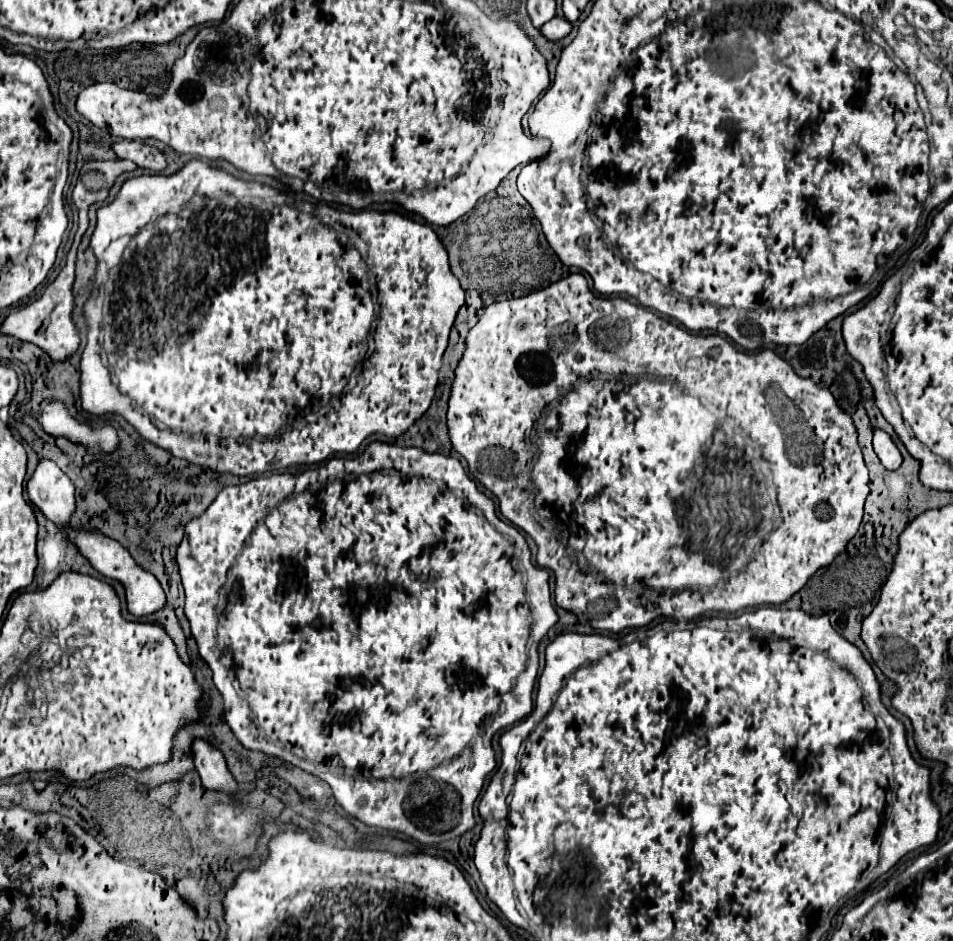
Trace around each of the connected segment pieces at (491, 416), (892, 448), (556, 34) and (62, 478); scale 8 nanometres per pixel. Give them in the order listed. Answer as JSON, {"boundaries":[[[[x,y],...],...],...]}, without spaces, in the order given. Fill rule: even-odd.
{"boundaries":[[[[570,274],[570,276],[566,276],[566,278],[562,278],[562,280],[558,280],[558,282],[556,282],[556,284],[550,284],[550,286],[548,286],[548,288],[542,288],[542,290],[538,290],[538,292],[532,292],[532,294],[528,294],[528,296],[524,296],[524,298],[512,298],[512,300],[506,300],[506,302],[496,302],[496,304],[492,304],[492,306],[488,306],[488,308],[486,308],[486,310],[484,310],[484,314],[482,314],[482,318],[480,318],[480,320],[478,320],[478,324],[476,324],[476,326],[474,326],[474,328],[472,328],[472,330],[470,330],[470,332],[468,332],[468,336],[466,336],[466,348],[464,348],[464,352],[462,352],[462,358],[460,358],[460,362],[458,362],[458,366],[456,366],[456,370],[454,370],[454,382],[452,382],[452,390],[450,390],[450,400],[448,400],[448,414],[446,414],[446,418],[448,418],[448,438],[450,438],[450,444],[452,444],[452,448],[454,448],[454,452],[458,452],[458,454],[460,454],[460,456],[464,456],[464,458],[466,458],[466,462],[468,462],[468,468],[470,468],[470,474],[472,474],[472,476],[474,476],[474,478],[476,478],[476,480],[478,480],[478,482],[480,482],[480,484],[482,484],[482,486],[484,486],[484,488],[486,488],[486,490],[490,490],[490,492],[492,492],[492,494],[494,494],[494,496],[496,496],[496,498],[498,498],[498,506],[500,506],[500,514],[502,514],[502,516],[504,516],[504,518],[506,518],[506,520],[510,520],[510,522],[512,522],[512,524],[514,524],[514,526],[516,526],[516,528],[520,528],[520,530],[524,530],[524,532],[526,532],[526,534],[528,534],[528,536],[532,536],[532,538],[534,538],[534,542],[536,542],[536,546],[538,546],[538,556],[536,556],[536,560],[538,560],[538,564],[540,564],[540,566],[542,566],[542,568],[548,568],[548,570],[552,570],[552,572],[554,572],[554,576],[556,576],[556,590],[554,590],[554,594],[556,594],[556,598],[554,598],[554,602],[556,602],[556,606],[558,606],[558,608],[564,608],[564,610],[566,610],[566,612],[572,612],[572,614],[578,614],[578,620],[580,620],[580,622],[582,622],[582,624],[584,624],[584,622],[590,622],[590,626],[592,626],[592,628],[596,628],[596,630],[608,630],[608,632],[620,632],[620,630],[624,630],[624,628],[640,628],[640,627],[645,627],[645,626],[647,626],[647,625],[648,625],[648,624],[650,624],[650,622],[654,622],[654,620],[656,620],[656,618],[660,618],[660,616],[666,616],[666,618],[670,618],[670,606],[672,606],[672,608],[674,608],[674,610],[676,610],[676,612],[680,612],[680,616],[688,616],[688,614],[686,614],[686,610],[690,610],[690,618],[694,618],[694,616],[698,616],[698,614],[702,614],[702,612],[710,612],[710,610],[716,610],[716,612],[730,612],[730,614],[732,614],[732,612],[738,612],[738,610],[742,610],[742,608],[750,608],[750,606],[760,606],[760,604],[770,604],[770,602],[772,602],[772,604],[784,604],[784,602],[786,602],[786,600],[788,600],[788,598],[790,598],[790,596],[794,596],[794,594],[796,594],[796,592],[798,592],[798,590],[800,590],[800,588],[802,588],[802,586],[804,586],[804,584],[806,584],[806,582],[808,582],[808,580],[810,580],[810,576],[812,576],[812,574],[814,574],[814,572],[816,572],[816,570],[820,570],[820,568],[824,568],[824,566],[828,566],[828,564],[832,564],[832,562],[834,562],[834,558],[836,558],[836,556],[838,556],[838,554],[842,554],[842,552],[844,552],[844,550],[846,550],[846,546],[848,546],[848,542],[850,542],[850,540],[852,540],[852,538],[854,538],[854,536],[856,536],[856,532],[858,532],[858,528],[860,528],[860,522],[862,522],[862,514],[864,514],[864,500],[866,500],[866,496],[868,496],[868,492],[870,492],[870,490],[868,490],[868,468],[866,468],[866,464],[864,464],[864,458],[862,458],[862,452],[860,452],[860,446],[858,446],[858,440],[856,440],[856,438],[858,438],[858,434],[856,434],[856,428],[854,428],[854,422],[852,422],[852,418],[850,418],[850,414],[846,414],[846,412],[844,412],[844,410],[842,410],[842,408],[840,408],[840,406],[838,406],[838,404],[836,404],[836,400],[834,400],[834,396],[832,396],[832,392],[830,392],[830,390],[826,390],[826,388],[820,388],[820,386],[818,386],[818,384],[814,384],[814,382],[812,382],[812,380],[808,380],[808,378],[800,378],[800,376],[796,376],[796,372],[794,372],[794,370],[792,370],[792,368],[790,368],[790,364],[788,364],[788,362],[784,362],[784,360],[782,360],[782,358],[780,358],[780,356],[776,356],[776,354],[774,354],[774,352],[772,352],[772,350],[760,350],[760,352],[744,352],[744,350],[738,350],[738,348],[734,348],[734,344],[730,344],[730,342],[728,342],[728,340],[726,340],[726,338],[722,338],[722,336],[718,336],[718,334],[696,334],[696,332],[688,332],[688,330],[684,330],[684,328],[680,328],[680,326],[676,326],[676,324],[672,324],[672,322],[668,322],[668,320],[664,320],[664,318],[658,318],[658,316],[656,316],[656,314],[654,314],[654,312],[650,312],[650,310],[644,310],[644,308],[642,308],[642,306],[640,306],[640,304],[632,304],[632,302],[628,302],[628,300],[626,300],[626,298],[620,298],[620,296],[612,296],[612,298],[608,298],[608,296],[596,296],[596,294],[594,294],[594,292],[592,292],[592,290],[590,290],[590,288],[588,288],[588,284],[586,284],[586,278],[584,278],[584,276],[582,276],[582,274]],[[560,386],[570,386],[570,388],[568,388],[568,390],[564,390],[564,392],[562,392],[562,394],[560,394],[560,396],[558,396],[558,398],[556,398],[556,400],[554,400],[554,402],[550,402],[550,404],[546,404],[546,406],[544,406],[544,402],[548,402],[548,398],[552,398],[552,394],[556,394],[556,390],[560,390]],[[540,406],[544,406],[544,416],[542,416],[542,418],[540,418],[540,424],[538,424],[538,428],[536,428],[536,430],[534,430],[534,432],[532,432],[532,436],[530,436],[530,442],[532,442],[532,446],[534,446],[534,450],[536,450],[536,452],[534,452],[534,458],[532,458],[532,464],[534,464],[534,466],[532,466],[532,472],[530,472],[530,492],[532,492],[532,496],[534,496],[534,502],[536,502],[536,510],[534,510],[534,502],[520,502],[520,490],[524,490],[524,478],[528,478],[528,470],[524,470],[524,458],[528,458],[528,454],[524,454],[524,434],[528,434],[528,430],[532,430],[532,422],[536,422],[536,414],[540,414]],[[770,502],[772,502],[772,504],[778,504],[778,510],[780,510],[780,514],[778,514],[778,518],[780,518],[780,520],[778,520],[778,522],[776,522],[776,520],[774,520],[774,518],[772,518],[772,516],[770,516],[770,512],[772,512],[772,508],[768,508],[768,506],[772,506],[772,504],[770,504]],[[564,550],[572,550],[572,552],[578,552],[578,554],[582,554],[582,556],[584,556],[584,560],[586,560],[586,564],[588,564],[588,566],[590,566],[590,570],[592,570],[592,572],[596,572],[596,574],[598,574],[598,576],[600,576],[600,578],[604,578],[604,580],[606,580],[606,582],[596,582],[596,578],[588,578],[588,574],[580,574],[580,572],[578,572],[578,568],[568,568],[568,570],[566,570],[566,568],[562,568],[562,566],[560,566],[560,564],[558,564],[558,562],[560,562],[560,558],[562,558],[562,554],[564,554]]],[[[874,430],[874,452],[886,470],[898,470],[900,468],[902,456],[900,456],[896,444],[890,440],[890,436],[882,430]]],[[[552,18],[550,22],[546,22],[540,28],[540,32],[544,34],[544,38],[548,38],[548,40],[562,40],[564,36],[568,36],[570,30],[572,30],[572,26],[564,18]]],[[[40,458],[26,484],[30,500],[56,526],[70,522],[74,512],[74,484],[50,458]]]]}

